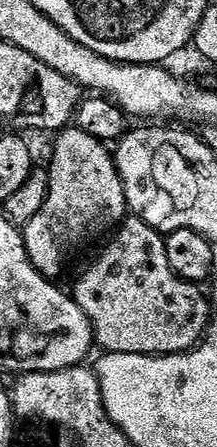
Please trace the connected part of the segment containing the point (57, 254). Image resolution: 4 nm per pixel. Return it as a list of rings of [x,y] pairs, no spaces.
[[[76,127],[62,130],[55,140],[57,141],[53,149],[51,167],[49,166],[47,171],[49,185],[46,201],[41,211],[23,229],[29,261],[40,273],[50,279],[56,278],[55,275],[60,273],[69,247],[85,238],[89,227],[105,221],[120,222],[129,211],[126,191],[114,154],[104,142]]]

